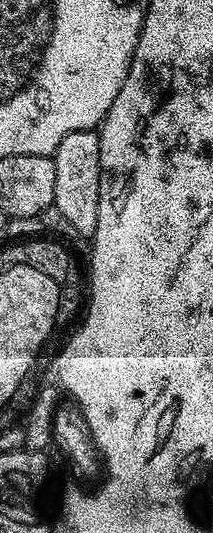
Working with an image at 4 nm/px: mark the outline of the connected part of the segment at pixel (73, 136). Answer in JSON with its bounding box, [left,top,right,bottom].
[54,131,100,237]

